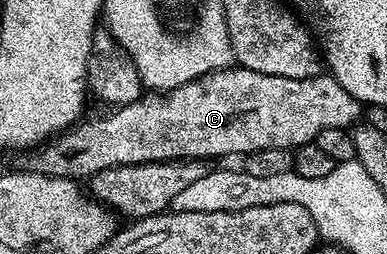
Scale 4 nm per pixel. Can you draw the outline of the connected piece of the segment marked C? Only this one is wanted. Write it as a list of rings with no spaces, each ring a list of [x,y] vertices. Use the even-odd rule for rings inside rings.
[[[233,65],[231,67],[223,67],[220,71],[212,71],[200,79],[190,81],[186,85],[178,85],[174,89],[163,93],[141,94],[140,98],[133,101],[133,103],[127,103],[125,107],[117,107],[109,110],[109,112],[109,115],[104,115],[101,119],[85,118],[83,121],[77,121],[73,123],[71,127],[67,127],[66,130],[60,132],[60,134],[52,136],[47,143],[41,143],[39,147],[31,152],[31,170],[37,171],[42,175],[57,175],[63,179],[84,181],[96,175],[102,169],[121,167],[122,165],[170,163],[178,159],[203,159],[205,161],[213,161],[212,159],[220,159],[223,155],[240,155],[239,157],[247,157],[250,153],[261,151],[262,149],[278,149],[279,147],[295,149],[303,143],[315,141],[315,139],[319,137],[322,129],[338,129],[339,127],[348,129],[353,125],[359,124],[362,119],[362,104],[350,93],[346,93],[346,89],[342,89],[342,85],[338,85],[338,81],[328,73],[321,73],[314,77],[306,77],[305,79],[295,79],[294,77],[274,77],[266,73],[254,73],[254,69],[246,69],[239,65]]]

